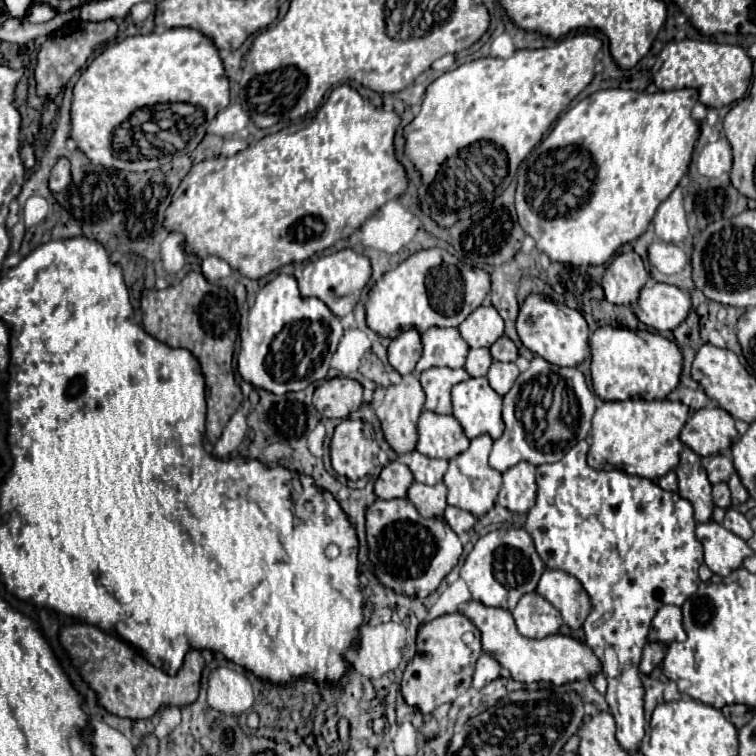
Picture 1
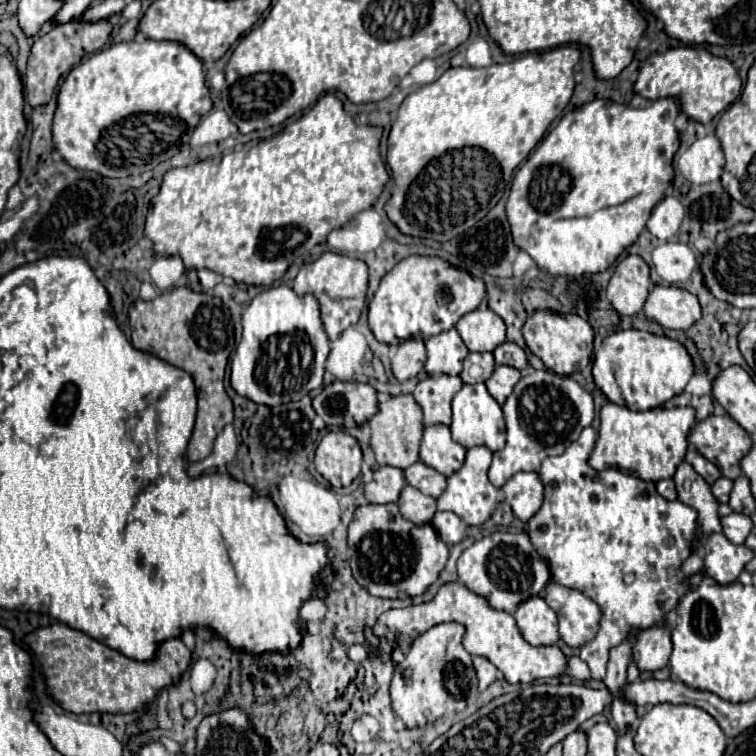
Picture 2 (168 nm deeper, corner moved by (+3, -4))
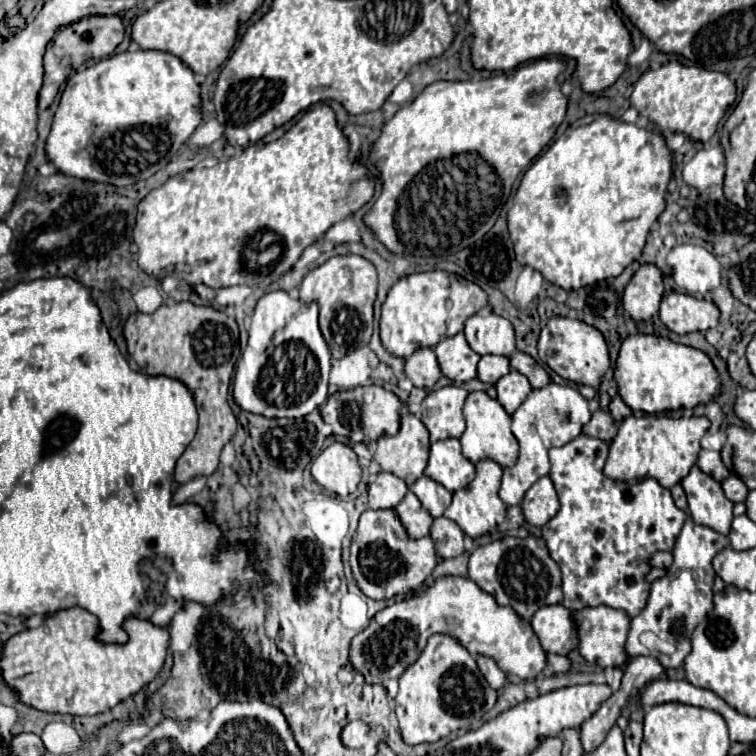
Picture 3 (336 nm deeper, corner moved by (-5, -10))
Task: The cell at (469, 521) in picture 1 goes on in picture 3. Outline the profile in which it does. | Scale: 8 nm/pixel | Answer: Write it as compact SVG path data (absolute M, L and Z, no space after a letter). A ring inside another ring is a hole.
M445 516L433 520L429 536L431 536L431 540L435 542L435 552L437 552L437 556L443 558L443 560L457 558L457 556L461 556L461 554L465 552L461 528L459 528L453 520L449 520L449 518L445 518Z

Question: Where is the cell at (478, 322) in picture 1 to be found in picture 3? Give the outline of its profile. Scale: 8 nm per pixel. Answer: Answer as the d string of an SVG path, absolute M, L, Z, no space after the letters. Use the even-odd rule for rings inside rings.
M489 314L489 316L471 316L465 322L467 344L479 354L501 354L509 356L515 350L513 326L507 318Z

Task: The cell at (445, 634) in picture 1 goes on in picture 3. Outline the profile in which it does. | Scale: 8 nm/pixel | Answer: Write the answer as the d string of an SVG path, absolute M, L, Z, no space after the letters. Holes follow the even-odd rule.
M435 634L427 642L425 650L399 678L399 692L395 696L395 714L399 720L399 732L405 744L415 746L423 742L437 742L455 730L471 730L483 722L483 716L495 706L497 692L487 684L477 668L475 658L451 636Z

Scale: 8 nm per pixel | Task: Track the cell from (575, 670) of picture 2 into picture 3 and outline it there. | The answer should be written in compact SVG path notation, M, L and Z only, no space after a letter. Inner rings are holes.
M547 654L547 670L551 672L567 672L571 666L567 656L559 656L559 654Z

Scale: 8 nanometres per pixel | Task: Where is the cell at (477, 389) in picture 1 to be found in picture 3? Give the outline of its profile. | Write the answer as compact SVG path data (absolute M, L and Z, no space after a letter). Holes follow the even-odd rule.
M471 392L465 400L463 416L467 422L467 428L459 438L463 446L463 456L473 464L489 458L501 464L503 468L511 468L511 464L515 464L517 460L519 444L511 432L511 416L505 412L505 408L497 400L489 398L485 392Z

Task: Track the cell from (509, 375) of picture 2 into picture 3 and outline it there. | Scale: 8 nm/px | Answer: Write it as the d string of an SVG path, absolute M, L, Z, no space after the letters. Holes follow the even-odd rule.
M511 370L507 376L499 378L495 388L499 394L497 400L501 402L501 406L505 408L507 414L513 414L523 404L523 400L531 394L529 380L517 370Z

